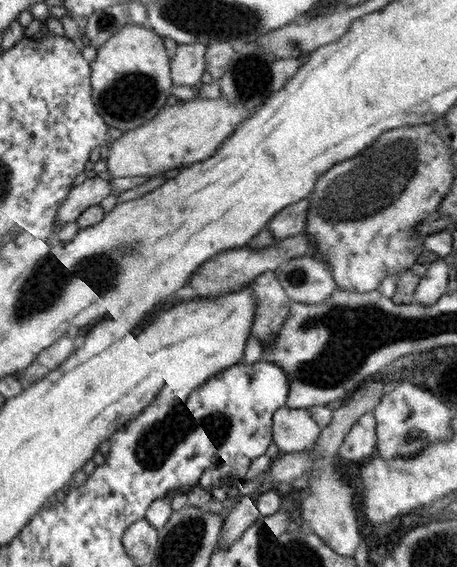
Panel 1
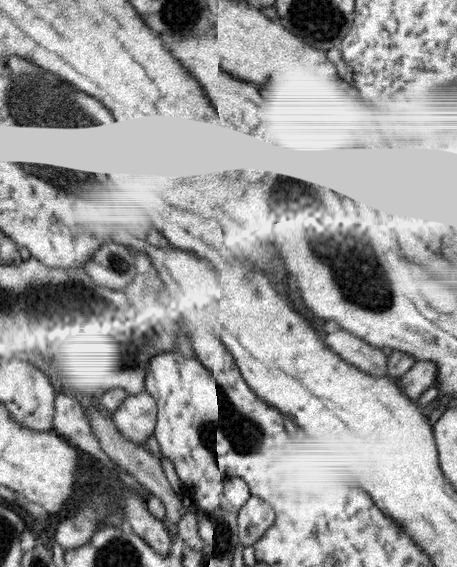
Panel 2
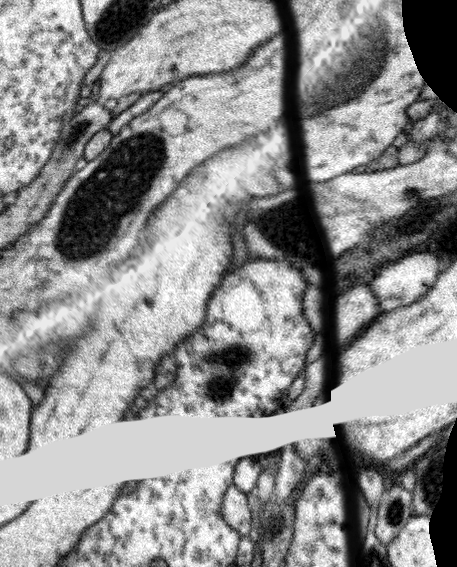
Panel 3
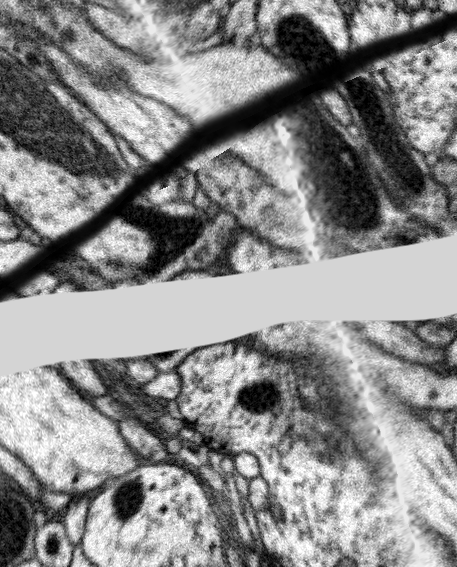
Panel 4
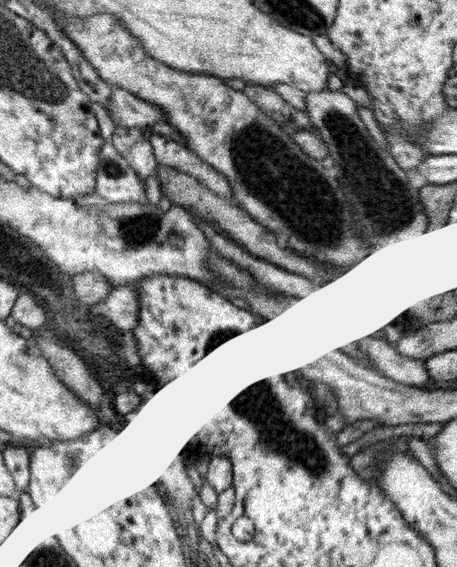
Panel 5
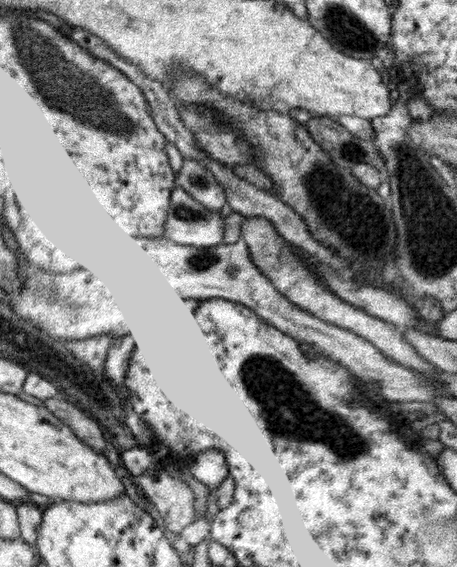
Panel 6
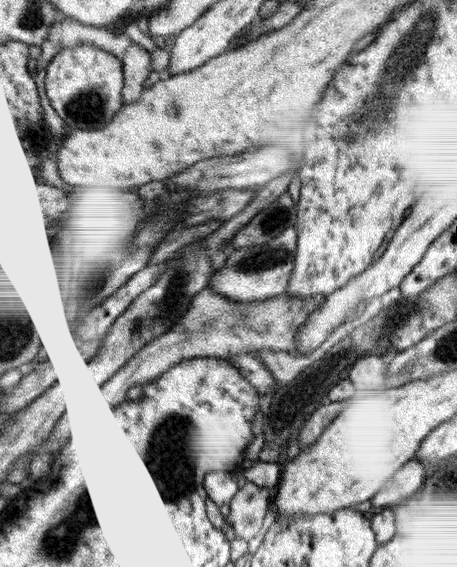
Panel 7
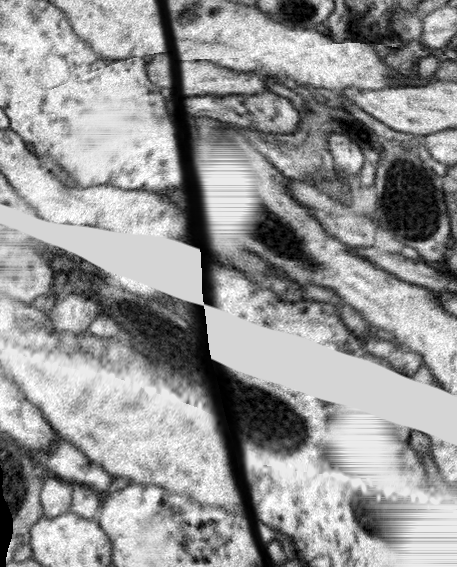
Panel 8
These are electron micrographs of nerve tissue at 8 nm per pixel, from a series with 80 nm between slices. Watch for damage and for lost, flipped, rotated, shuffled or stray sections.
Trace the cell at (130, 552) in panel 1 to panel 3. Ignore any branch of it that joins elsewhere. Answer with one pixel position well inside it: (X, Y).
(234, 508)

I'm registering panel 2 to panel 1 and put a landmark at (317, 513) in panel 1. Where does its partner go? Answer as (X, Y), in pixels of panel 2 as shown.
(105, 508)

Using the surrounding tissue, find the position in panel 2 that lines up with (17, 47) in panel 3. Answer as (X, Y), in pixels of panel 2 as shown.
(419, 30)

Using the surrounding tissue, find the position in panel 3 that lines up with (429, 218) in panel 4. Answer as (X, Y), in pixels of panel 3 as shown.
(16, 248)

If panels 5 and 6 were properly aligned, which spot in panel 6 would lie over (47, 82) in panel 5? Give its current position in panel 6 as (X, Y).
(129, 125)

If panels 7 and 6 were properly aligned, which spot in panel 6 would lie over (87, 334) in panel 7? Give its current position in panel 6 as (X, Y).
(362, 274)

